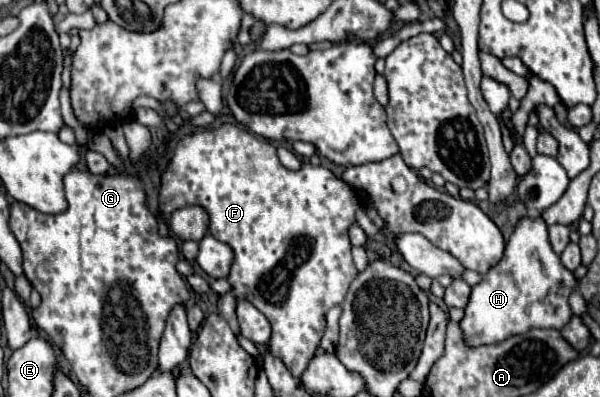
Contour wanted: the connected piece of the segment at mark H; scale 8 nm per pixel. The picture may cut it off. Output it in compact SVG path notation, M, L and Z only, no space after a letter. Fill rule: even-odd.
M523 218L511 234L501 262L471 290L465 316L459 322L463 342L471 348L489 346L499 344L509 336L525 334L531 328L559 328L567 324L571 316L567 296L573 284L573 274L559 262L559 256L547 242L547 224L541 218ZM549 314L561 316L557 318L559 322L547 322Z

